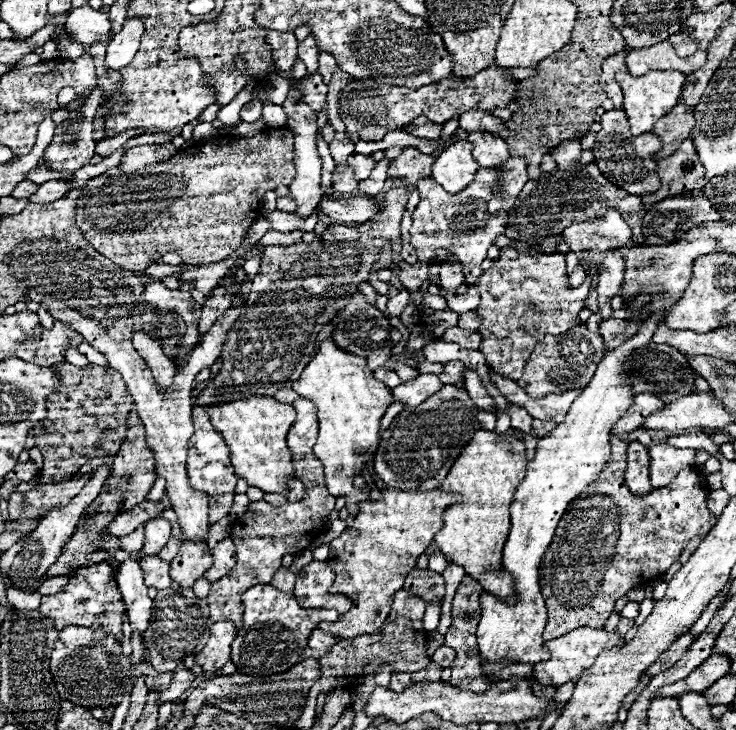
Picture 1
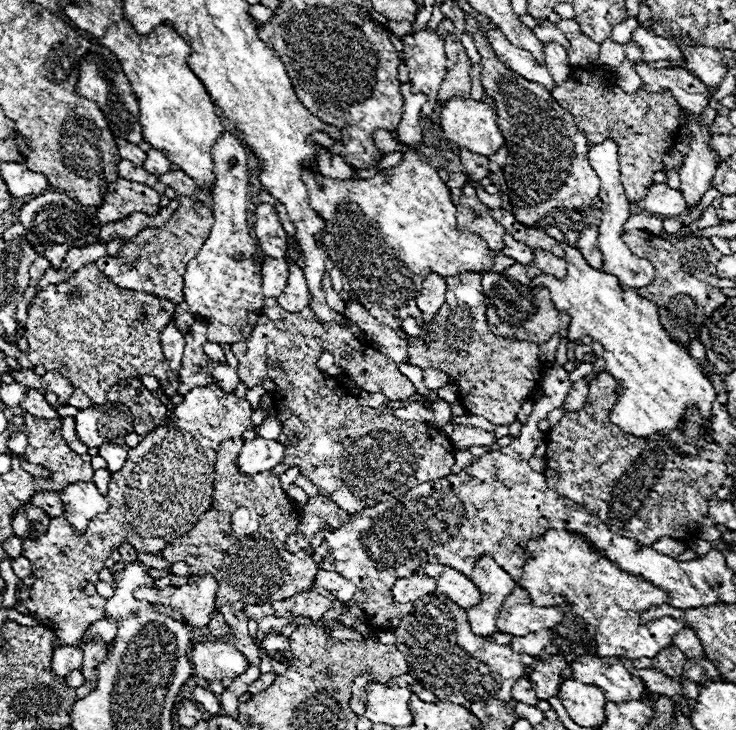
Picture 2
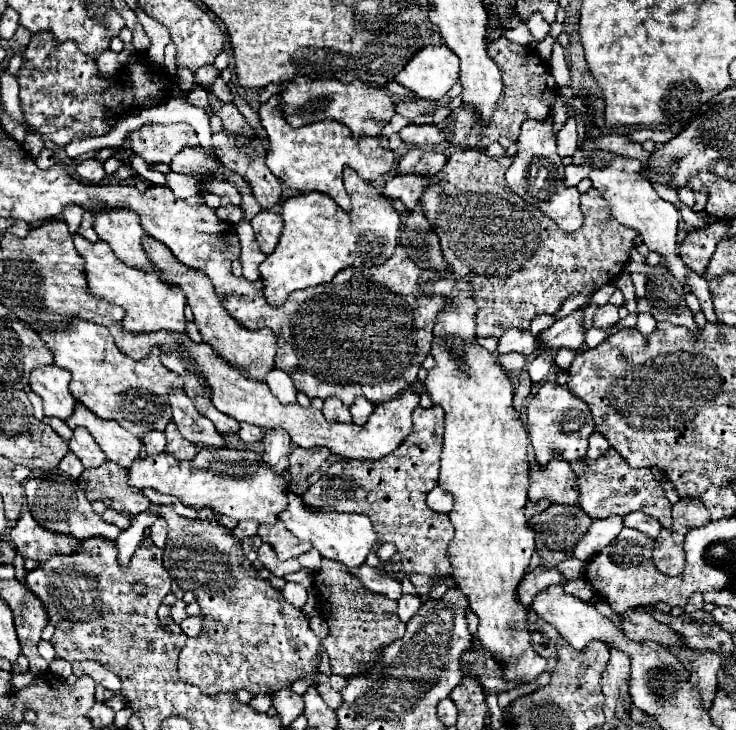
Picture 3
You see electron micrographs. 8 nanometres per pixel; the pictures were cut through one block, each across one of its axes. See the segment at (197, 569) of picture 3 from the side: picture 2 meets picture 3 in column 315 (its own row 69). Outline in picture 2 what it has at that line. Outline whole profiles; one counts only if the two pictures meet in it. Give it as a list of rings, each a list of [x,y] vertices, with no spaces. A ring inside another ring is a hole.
[[[640,60],[634,64],[634,70],[652,94],[668,90],[682,108],[694,114],[702,114],[708,106],[708,88],[686,68],[650,68]]]

